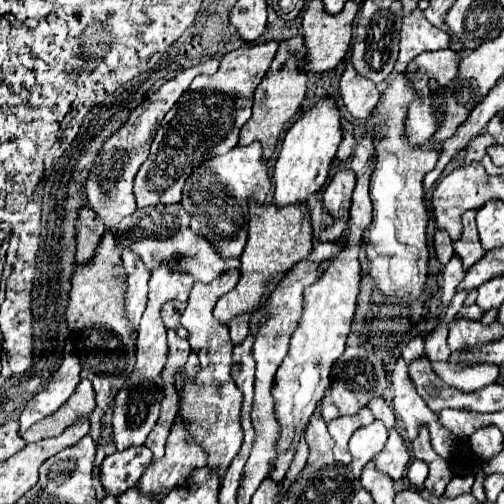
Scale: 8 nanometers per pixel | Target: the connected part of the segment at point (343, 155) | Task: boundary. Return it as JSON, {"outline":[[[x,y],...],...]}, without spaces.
{"outline":[[[344,132],[344,140],[342,140],[342,146],[340,146],[336,158],[342,160],[342,162],[346,162],[352,154],[354,154],[354,138],[352,138],[350,132]]]}

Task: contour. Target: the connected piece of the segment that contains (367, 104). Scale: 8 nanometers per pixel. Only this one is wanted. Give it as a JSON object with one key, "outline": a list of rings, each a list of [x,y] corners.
{"outline":[[[348,64],[340,78],[340,98],[344,100],[346,110],[354,118],[364,120],[376,108],[380,100],[380,92],[376,90],[376,84],[370,78],[360,76],[354,70],[354,66]]]}

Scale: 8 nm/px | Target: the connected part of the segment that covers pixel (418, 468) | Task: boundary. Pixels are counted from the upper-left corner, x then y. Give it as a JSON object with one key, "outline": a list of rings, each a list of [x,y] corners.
{"outline":[[[426,463],[410,464],[407,472],[407,479],[417,489],[423,488],[424,481],[428,476],[429,468]]]}

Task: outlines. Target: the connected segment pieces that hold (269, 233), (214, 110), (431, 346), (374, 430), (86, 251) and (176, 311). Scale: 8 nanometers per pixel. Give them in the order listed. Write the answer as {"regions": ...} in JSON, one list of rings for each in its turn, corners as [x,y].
{"regions":[[[[250,200],[250,228],[248,228],[248,244],[240,256],[240,282],[238,286],[224,294],[216,308],[214,316],[222,322],[230,322],[230,318],[238,314],[254,314],[262,308],[272,290],[280,284],[280,280],[290,272],[290,268],[304,260],[312,252],[312,226],[310,226],[310,206],[290,204],[290,206],[258,206]]],[[[278,42],[242,46],[224,56],[216,74],[194,78],[186,94],[182,94],[182,98],[164,116],[152,142],[150,156],[134,178],[134,196],[138,208],[180,202],[182,186],[192,170],[198,168],[206,158],[224,154],[238,144],[238,132],[252,114],[254,90],[266,76],[276,50]]],[[[442,324],[434,334],[426,336],[426,356],[428,356],[430,362],[448,360],[450,348],[448,348],[448,344],[446,344],[446,338],[448,338],[448,330],[446,330],[444,324]]],[[[374,420],[370,426],[364,426],[362,430],[356,430],[352,434],[350,452],[352,452],[352,472],[356,478],[360,478],[362,468],[378,452],[382,452],[386,440],[388,440],[388,430],[380,420]]],[[[82,208],[80,210],[80,218],[78,218],[78,252],[76,252],[76,260],[80,264],[88,264],[94,254],[96,248],[104,236],[104,232],[108,232],[110,228],[102,222],[96,222],[96,216],[90,208]]],[[[168,302],[168,304],[162,308],[162,320],[164,320],[164,324],[166,324],[168,328],[176,330],[178,336],[188,338],[188,332],[180,326],[180,316],[182,316],[184,308],[186,308],[186,302]]]]}

